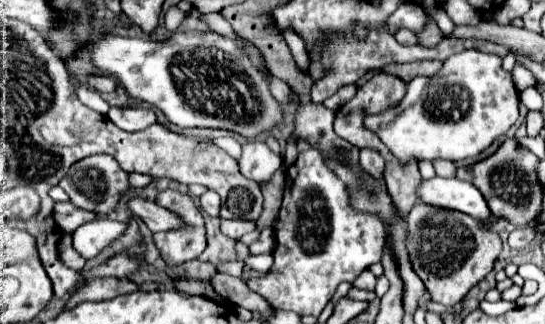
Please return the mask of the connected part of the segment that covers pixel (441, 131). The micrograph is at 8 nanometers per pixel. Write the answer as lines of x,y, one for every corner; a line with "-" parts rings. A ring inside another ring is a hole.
474,49
448,57
434,77
414,77
406,95
378,115
364,119
364,127
376,133
402,165
410,161
462,161
482,153
518,119
518,91
510,73
502,69
498,55
-
428,97
434,105
428,107

